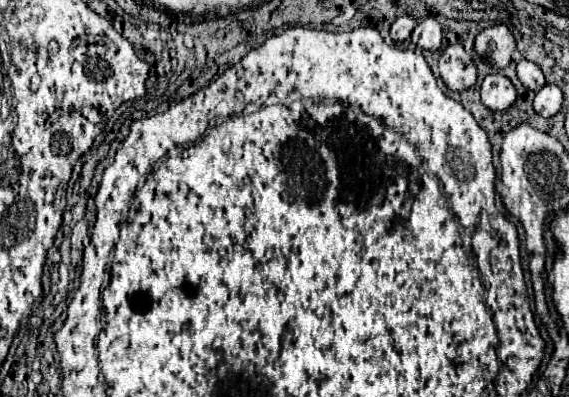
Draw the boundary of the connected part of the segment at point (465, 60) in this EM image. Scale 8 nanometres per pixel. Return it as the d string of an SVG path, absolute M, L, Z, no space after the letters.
M449 45L439 59L439 73L443 83L453 91L465 91L477 81L477 67L471 65L471 57L463 45Z

